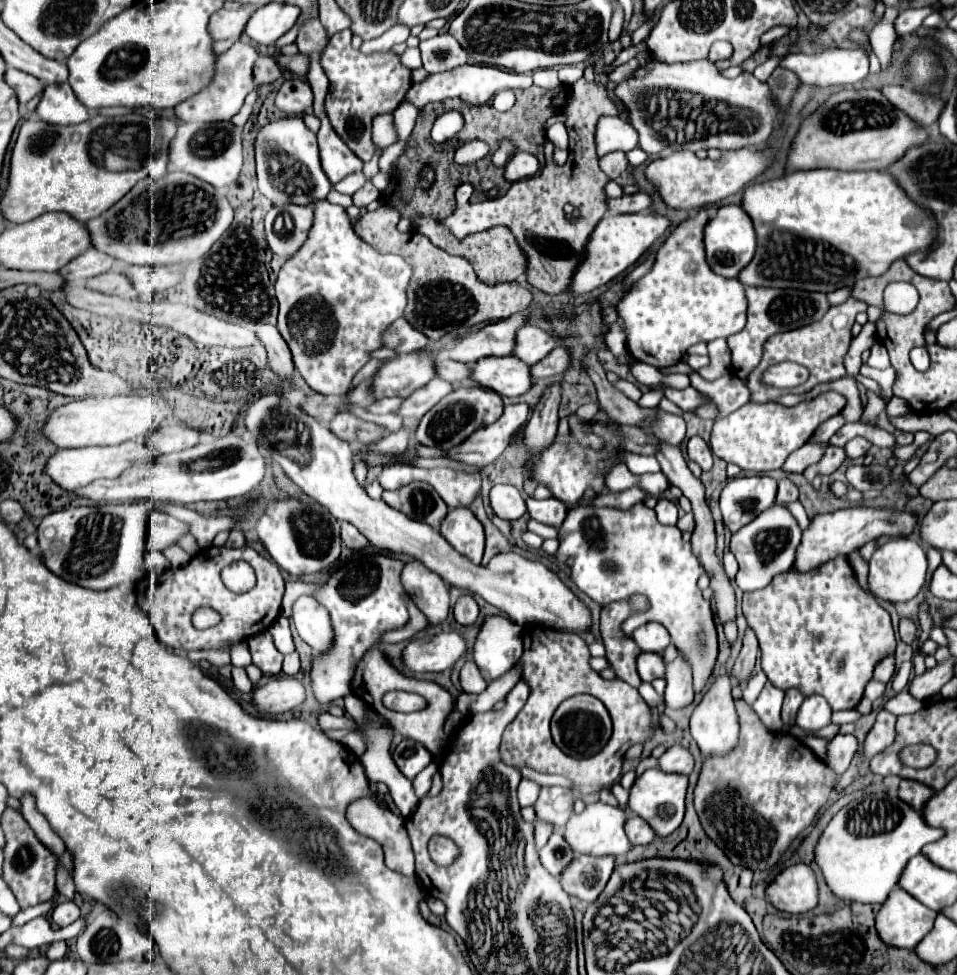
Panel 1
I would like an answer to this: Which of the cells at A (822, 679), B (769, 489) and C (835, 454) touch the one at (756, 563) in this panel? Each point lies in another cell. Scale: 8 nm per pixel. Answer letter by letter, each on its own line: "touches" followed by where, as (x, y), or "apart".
A: touches (769, 582)
B: touches (753, 518)
C: apart

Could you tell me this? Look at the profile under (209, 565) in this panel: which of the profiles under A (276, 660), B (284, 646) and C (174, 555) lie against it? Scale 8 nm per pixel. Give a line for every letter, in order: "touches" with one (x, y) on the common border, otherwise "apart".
A: touches (256, 634)
B: touches (273, 622)
C: touches (184, 565)

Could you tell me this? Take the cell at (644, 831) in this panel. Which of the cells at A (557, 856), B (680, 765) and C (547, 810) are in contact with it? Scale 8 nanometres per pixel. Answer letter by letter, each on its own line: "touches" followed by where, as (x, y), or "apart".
A: apart
B: apart
C: apart

